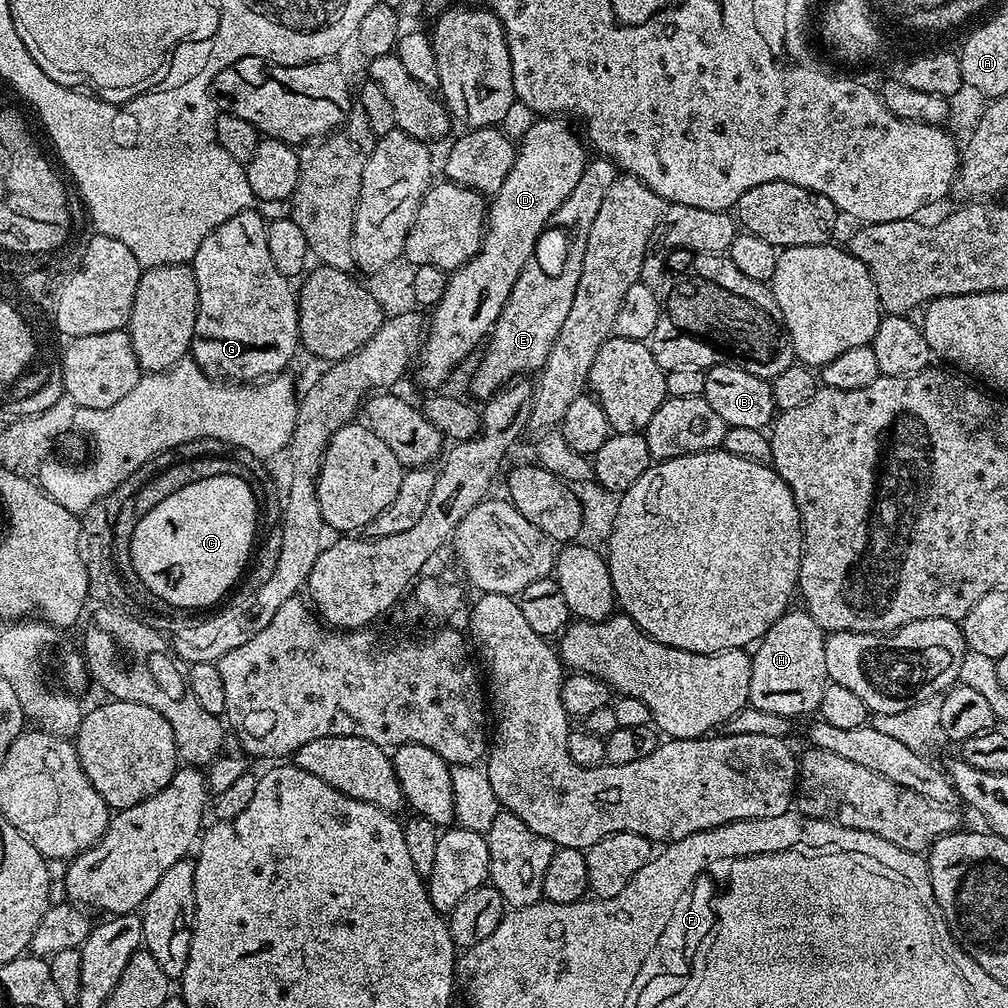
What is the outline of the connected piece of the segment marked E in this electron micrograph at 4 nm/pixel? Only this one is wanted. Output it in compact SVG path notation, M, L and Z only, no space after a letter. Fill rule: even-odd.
M589 159L582 170L582 178L578 178L574 190L570 190L570 198L566 198L566 202L562 202L562 206L558 206L558 210L552 215L551 223L565 228L572 235L568 253L564 256L564 265L557 276L551 276L542 265L529 262L522 274L518 274L518 282L514 282L487 337L486 347L483 349L484 357L472 372L472 392L477 396L477 401L486 402L517 377L527 377L527 372L539 373L544 367L550 354L550 346L554 346L554 338L558 338L558 330L562 330L562 322L566 322L566 314L570 314L574 290L578 290L578 278L582 262L586 258L586 238L590 226L594 226L594 217L598 214L610 186L614 186L617 175L618 169L613 160Z

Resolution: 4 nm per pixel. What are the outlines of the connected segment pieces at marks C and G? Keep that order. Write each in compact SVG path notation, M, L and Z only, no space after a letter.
M237 476L202 478L202 482L182 486L182 490L170 494L170 498L162 498L158 506L142 514L134 526L134 534L126 542L126 548L136 571L135 579L141 580L157 601L165 600L176 608L211 609L219 605L237 587L236 579L248 564L248 555L256 540L256 507L258 501L252 488Z
M247 208L234 214L234 218L226 218L226 222L222 222L222 226L218 226L210 234L206 234L206 238L202 238L202 246L198 246L198 254L194 254L194 258L190 261L190 267L198 286L198 318L194 322L194 338L190 356L207 376L219 378L225 382L260 382L265 378L281 375L291 365L292 358L296 355L300 344L300 327L296 313L298 296L294 288L288 285L291 284L289 277L282 275L270 258L270 246L266 246L268 225L261 213L260 216L256 210Z

